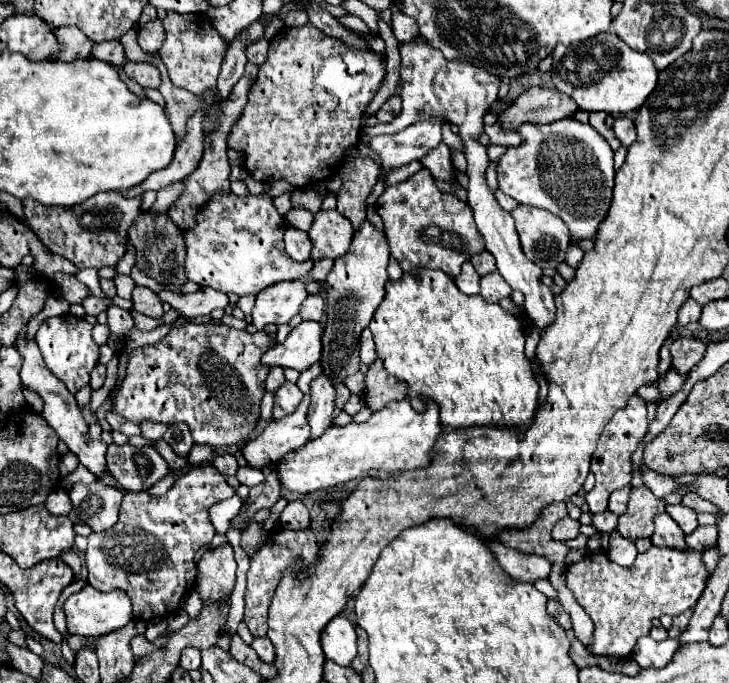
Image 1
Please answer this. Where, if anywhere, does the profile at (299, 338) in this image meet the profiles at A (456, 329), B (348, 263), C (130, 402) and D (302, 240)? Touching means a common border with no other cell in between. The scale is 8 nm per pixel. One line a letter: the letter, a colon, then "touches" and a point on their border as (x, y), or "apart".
A: apart
B: touches (321, 343)
C: touches (263, 353)
D: apart

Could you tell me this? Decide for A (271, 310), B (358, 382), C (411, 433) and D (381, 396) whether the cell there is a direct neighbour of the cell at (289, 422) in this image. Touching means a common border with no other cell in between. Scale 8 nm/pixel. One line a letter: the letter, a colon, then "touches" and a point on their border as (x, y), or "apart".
A: apart
B: apart
C: touches (293, 451)
D: apart

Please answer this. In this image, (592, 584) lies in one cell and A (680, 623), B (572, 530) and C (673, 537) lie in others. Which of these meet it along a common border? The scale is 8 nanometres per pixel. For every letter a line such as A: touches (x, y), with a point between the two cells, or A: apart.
A: touches (683, 611)
B: apart
C: touches (670, 547)

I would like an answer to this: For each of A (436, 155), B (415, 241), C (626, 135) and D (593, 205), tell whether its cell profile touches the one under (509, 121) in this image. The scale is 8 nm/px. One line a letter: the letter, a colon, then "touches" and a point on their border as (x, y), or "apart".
A: apart
B: apart
C: apart
D: touches (542, 123)

